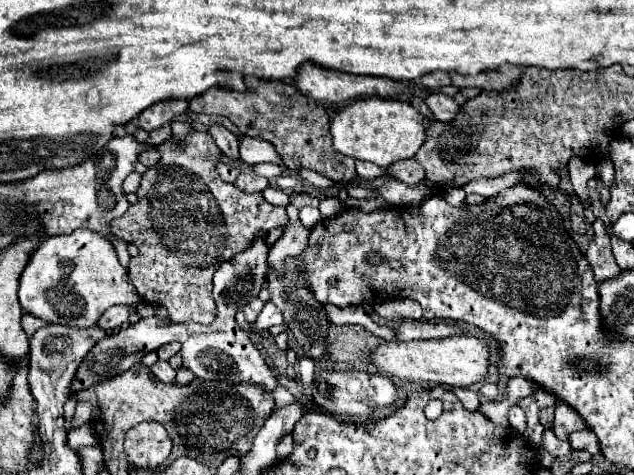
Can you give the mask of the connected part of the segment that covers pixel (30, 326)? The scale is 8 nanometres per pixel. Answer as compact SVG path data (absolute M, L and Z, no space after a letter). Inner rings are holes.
M30 313L22 315L22 329L24 329L24 333L28 337L32 337L40 327L46 327L46 325L50 325L50 323L46 323L46 321L38 319L38 317L34 317Z

